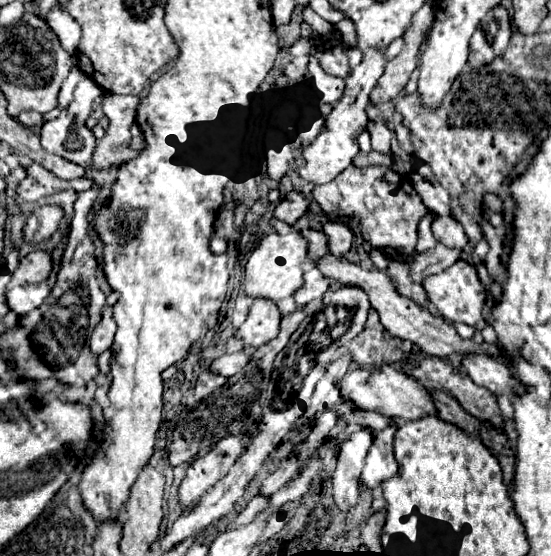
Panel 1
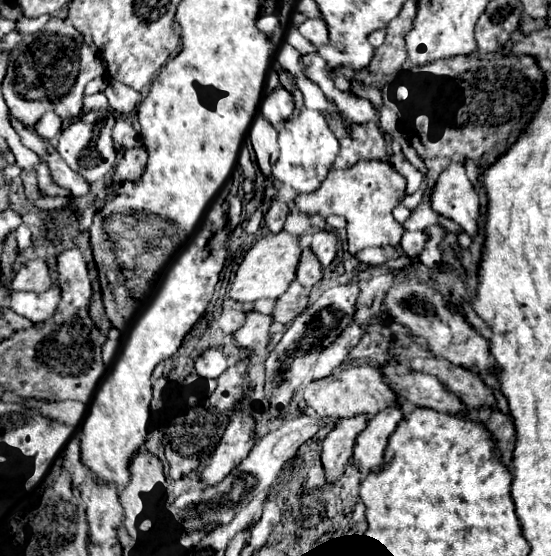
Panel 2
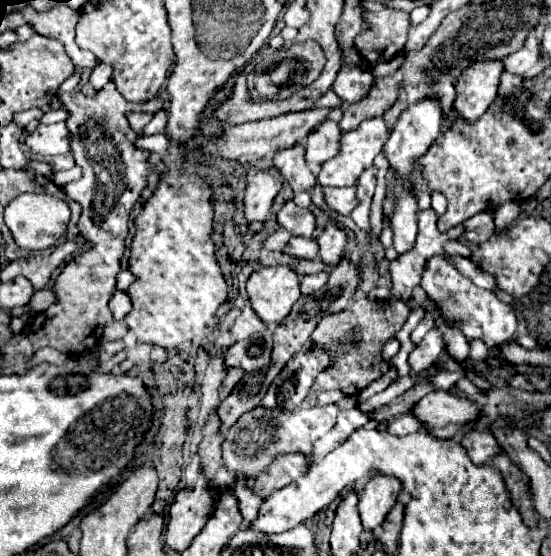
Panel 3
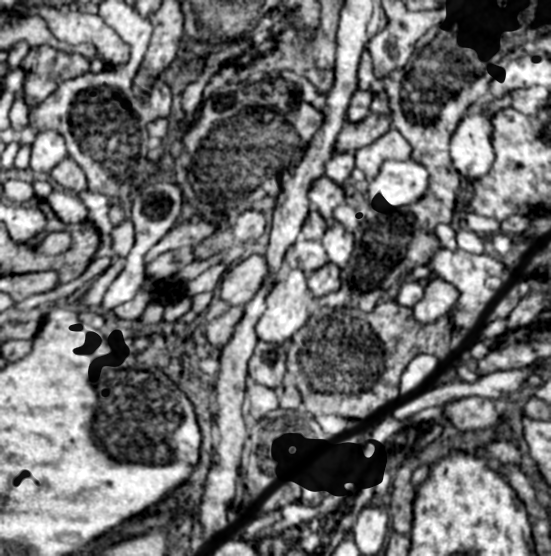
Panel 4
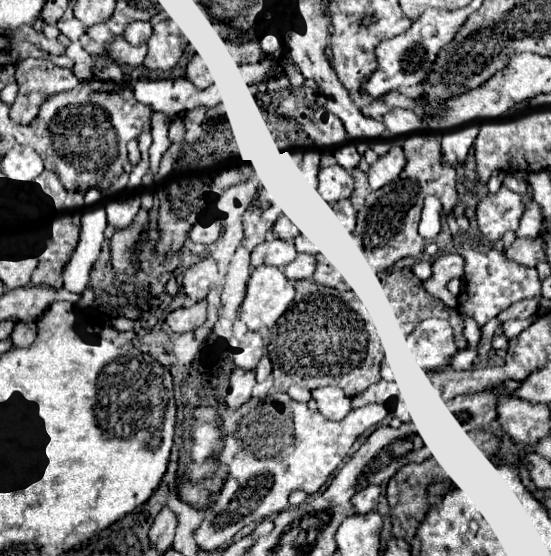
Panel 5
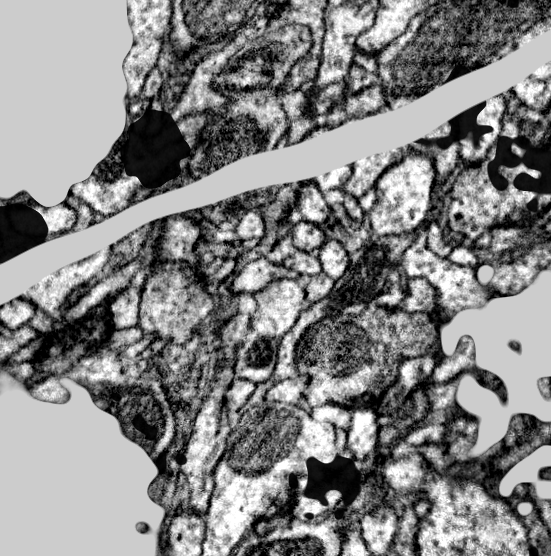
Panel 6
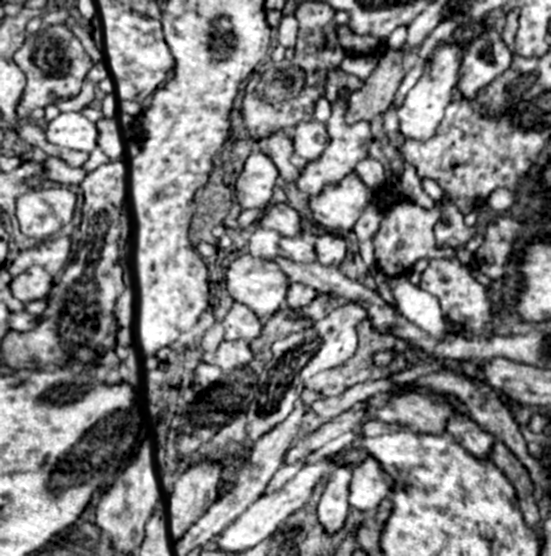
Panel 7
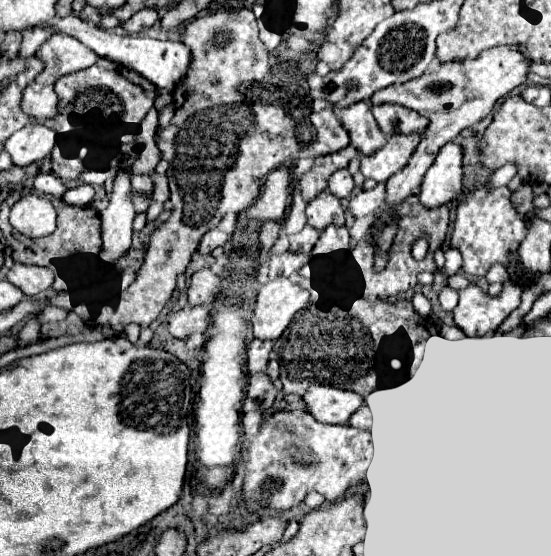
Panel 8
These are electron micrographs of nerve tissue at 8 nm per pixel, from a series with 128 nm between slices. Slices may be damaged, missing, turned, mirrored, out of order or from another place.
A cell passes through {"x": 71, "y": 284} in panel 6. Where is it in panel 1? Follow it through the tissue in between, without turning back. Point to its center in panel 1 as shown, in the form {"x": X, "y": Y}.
{"x": 35, "y": 268}

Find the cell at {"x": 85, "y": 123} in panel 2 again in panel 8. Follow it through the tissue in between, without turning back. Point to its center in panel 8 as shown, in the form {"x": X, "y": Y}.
{"x": 32, "y": 144}

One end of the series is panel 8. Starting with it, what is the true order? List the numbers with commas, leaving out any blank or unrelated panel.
8, 5, 4, 6, 3, 7, 1, 2

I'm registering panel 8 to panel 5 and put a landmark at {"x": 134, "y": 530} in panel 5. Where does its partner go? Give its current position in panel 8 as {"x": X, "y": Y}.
{"x": 145, "y": 530}

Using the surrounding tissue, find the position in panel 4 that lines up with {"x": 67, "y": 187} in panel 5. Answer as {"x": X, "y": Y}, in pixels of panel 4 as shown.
{"x": 88, "y": 171}

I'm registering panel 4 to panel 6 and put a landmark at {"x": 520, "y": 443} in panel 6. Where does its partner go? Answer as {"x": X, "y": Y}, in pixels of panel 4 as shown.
{"x": 496, "y": 404}

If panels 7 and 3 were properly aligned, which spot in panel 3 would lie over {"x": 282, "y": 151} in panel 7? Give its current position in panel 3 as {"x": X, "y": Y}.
{"x": 291, "y": 144}

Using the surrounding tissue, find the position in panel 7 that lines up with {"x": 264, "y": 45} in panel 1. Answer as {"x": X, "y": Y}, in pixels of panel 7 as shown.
{"x": 257, "y": 56}

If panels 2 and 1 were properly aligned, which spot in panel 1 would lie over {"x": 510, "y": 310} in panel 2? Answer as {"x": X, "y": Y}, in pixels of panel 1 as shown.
{"x": 508, "y": 319}

